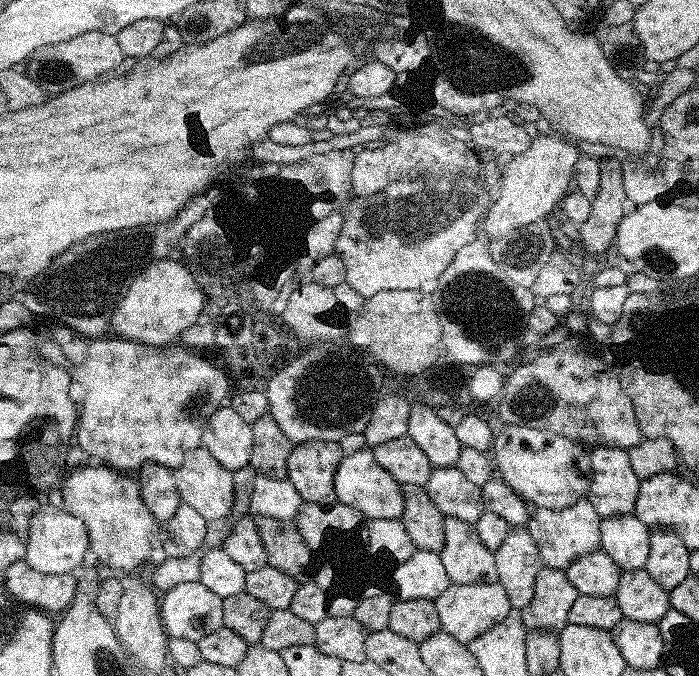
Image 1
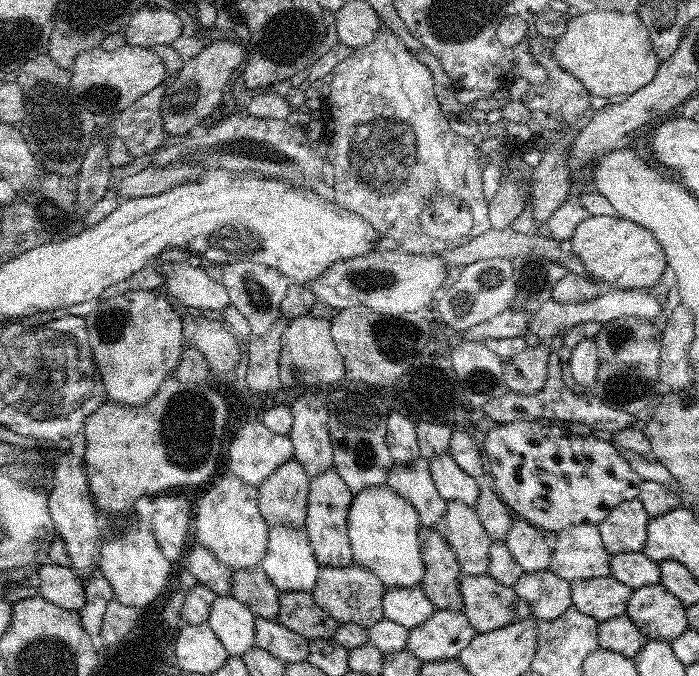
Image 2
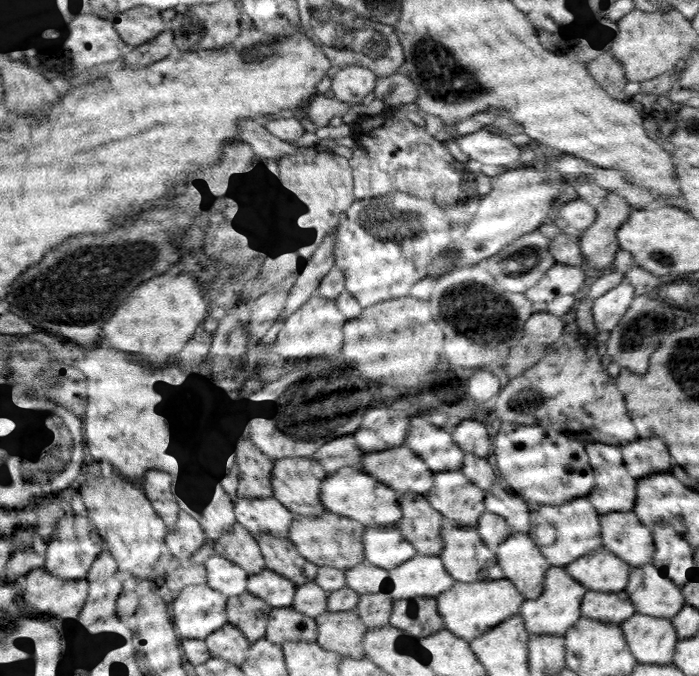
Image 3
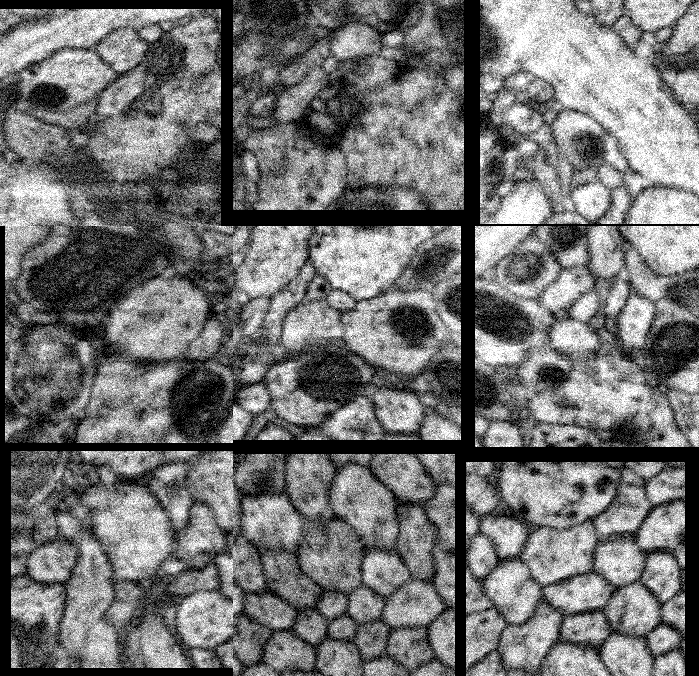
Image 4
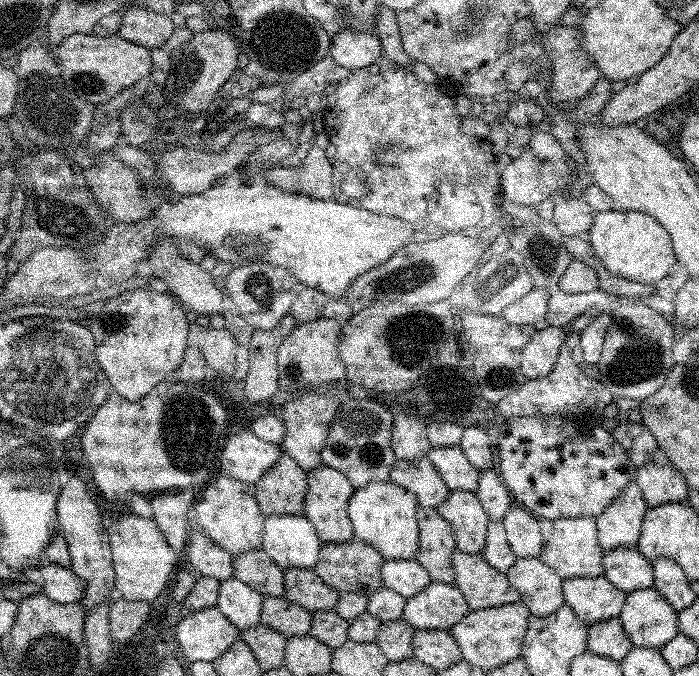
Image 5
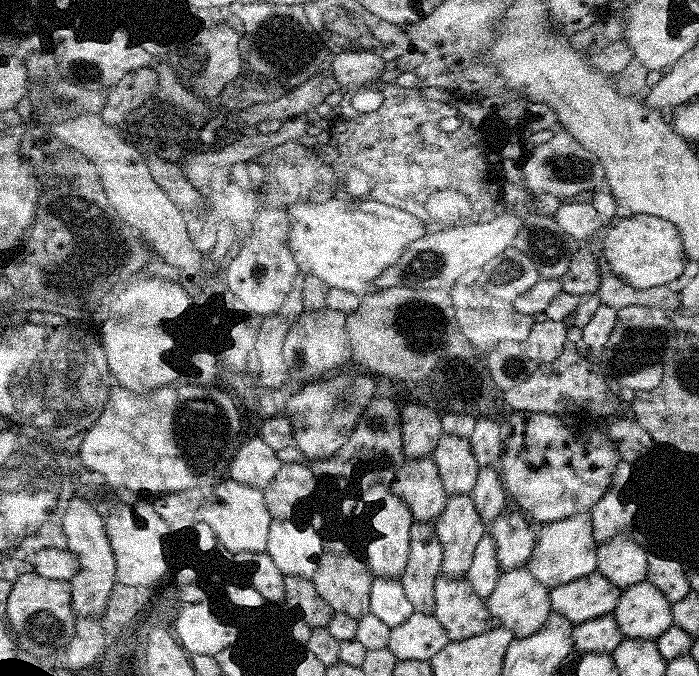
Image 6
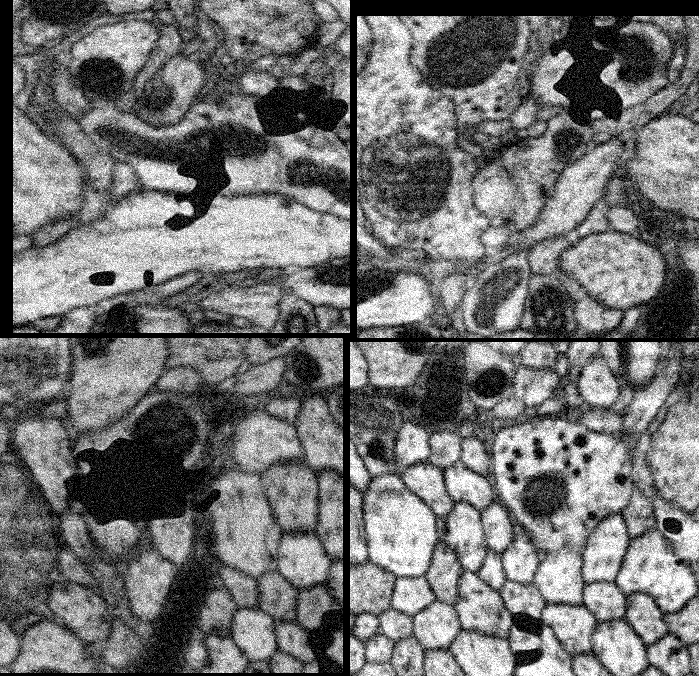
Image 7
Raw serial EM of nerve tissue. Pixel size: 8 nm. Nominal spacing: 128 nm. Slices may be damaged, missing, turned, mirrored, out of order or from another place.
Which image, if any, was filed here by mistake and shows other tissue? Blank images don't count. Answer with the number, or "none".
none

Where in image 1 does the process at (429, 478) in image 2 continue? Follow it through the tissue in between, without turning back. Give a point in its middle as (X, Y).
(404, 459)

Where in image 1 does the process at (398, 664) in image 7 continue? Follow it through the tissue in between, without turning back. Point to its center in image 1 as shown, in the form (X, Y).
(375, 614)

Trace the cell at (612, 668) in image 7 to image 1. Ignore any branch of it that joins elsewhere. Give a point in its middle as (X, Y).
(641, 600)

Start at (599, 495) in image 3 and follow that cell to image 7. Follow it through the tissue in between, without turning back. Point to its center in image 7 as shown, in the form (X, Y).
(603, 561)

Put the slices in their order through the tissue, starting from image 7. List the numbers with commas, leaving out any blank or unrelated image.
7, 2, 5, 6, 4, 3, 1

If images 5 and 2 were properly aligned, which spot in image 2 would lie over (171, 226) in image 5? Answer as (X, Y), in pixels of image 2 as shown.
(167, 221)

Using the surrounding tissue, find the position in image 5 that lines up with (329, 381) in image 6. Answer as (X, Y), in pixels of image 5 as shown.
(317, 380)

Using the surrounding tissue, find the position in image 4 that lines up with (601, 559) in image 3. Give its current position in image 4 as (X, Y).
(587, 574)

